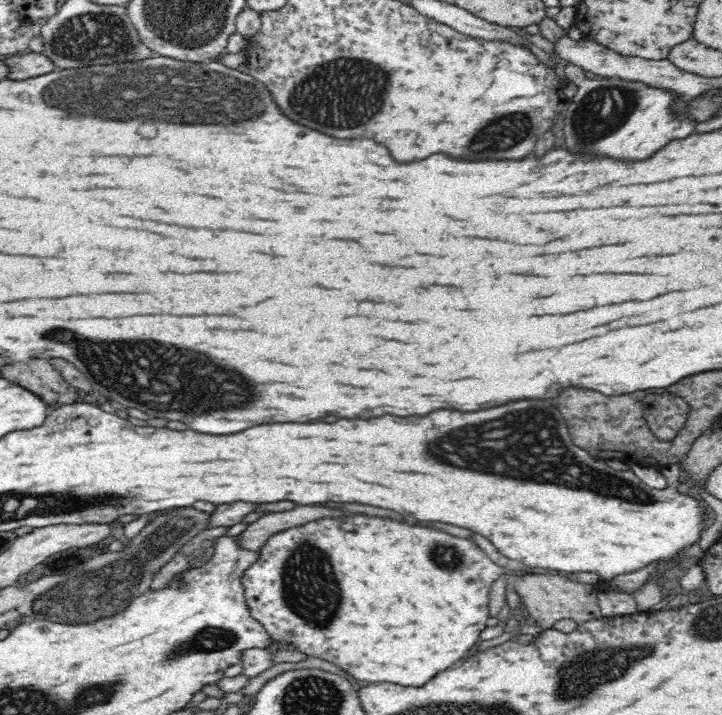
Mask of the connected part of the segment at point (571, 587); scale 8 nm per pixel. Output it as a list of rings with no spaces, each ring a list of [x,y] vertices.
[[[525,573],[513,576],[509,586],[519,596],[520,602],[530,618],[542,629],[552,629],[554,624],[566,618],[574,620],[577,624],[602,618],[597,603],[598,589],[592,584],[576,583],[560,574]]]

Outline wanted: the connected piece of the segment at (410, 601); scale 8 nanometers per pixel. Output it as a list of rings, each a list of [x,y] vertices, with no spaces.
[[[354,514],[354,516],[334,516],[334,518],[320,518],[306,524],[296,525],[272,533],[259,548],[260,554],[240,575],[243,597],[246,600],[249,615],[260,623],[268,636],[276,643],[293,646],[308,656],[334,662],[348,670],[358,680],[368,682],[394,682],[402,686],[422,686],[430,680],[430,676],[446,670],[456,660],[460,660],[476,642],[480,632],[486,626],[488,613],[488,592],[494,580],[504,572],[472,540],[452,536],[436,526],[414,526],[408,522],[398,522],[394,518],[384,516],[368,516],[368,514]]]

